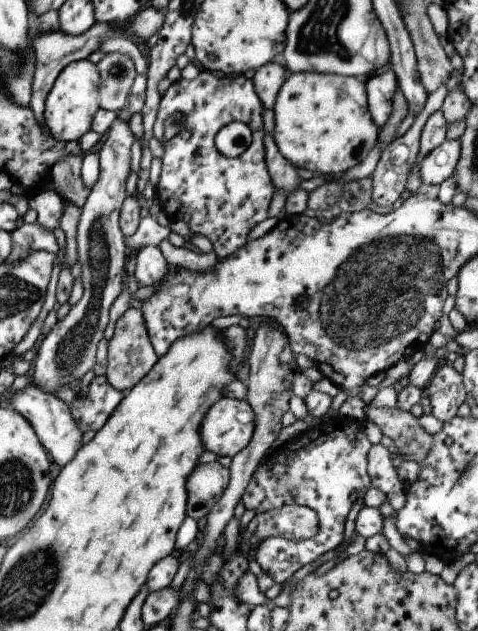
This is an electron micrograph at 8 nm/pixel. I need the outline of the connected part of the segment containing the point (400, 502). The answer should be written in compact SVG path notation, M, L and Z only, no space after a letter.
M387 441L371 445L368 452L368 473L370 486L385 493L398 513L405 506L407 486L397 477L396 465L390 453Z

